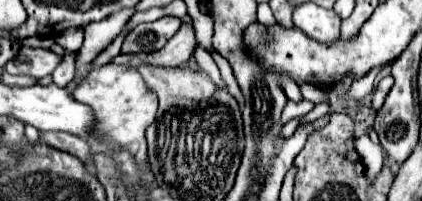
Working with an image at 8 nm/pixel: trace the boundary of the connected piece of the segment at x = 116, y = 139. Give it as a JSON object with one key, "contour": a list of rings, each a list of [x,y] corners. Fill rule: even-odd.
{"contour":[[[107,63],[103,67],[93,69],[73,91],[73,97],[77,97],[77,101],[89,105],[95,111],[97,133],[109,147],[111,145],[127,147],[131,143],[143,143],[145,129],[155,121],[157,113],[155,93],[145,85],[139,71],[133,69],[131,65]]]}

